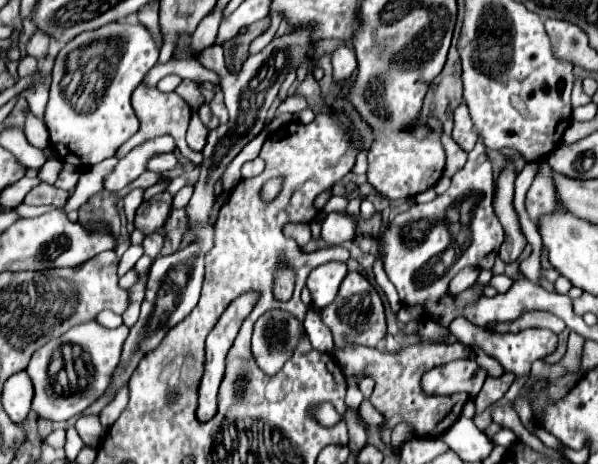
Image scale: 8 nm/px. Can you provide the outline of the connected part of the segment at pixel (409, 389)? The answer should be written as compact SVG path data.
M459 341L450 346L440 346L440 343L419 342L402 348L398 354L378 352L376 348L346 348L342 352L334 352L336 360L340 362L340 368L346 376L366 374L374 378L376 388L372 392L372 406L384 414L386 428L382 428L382 440L384 444L390 444L390 430L398 422L410 422L414 430L418 430L418 436L440 436L444 430L448 430L456 418L460 418L462 406L468 400L468 394L448 394L448 396L430 396L422 390L420 380L422 374L434 366L442 366L446 362L468 358L471 349Z

